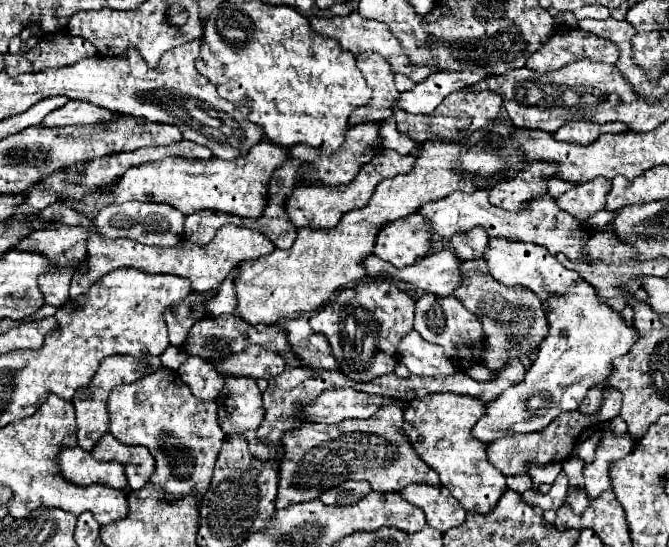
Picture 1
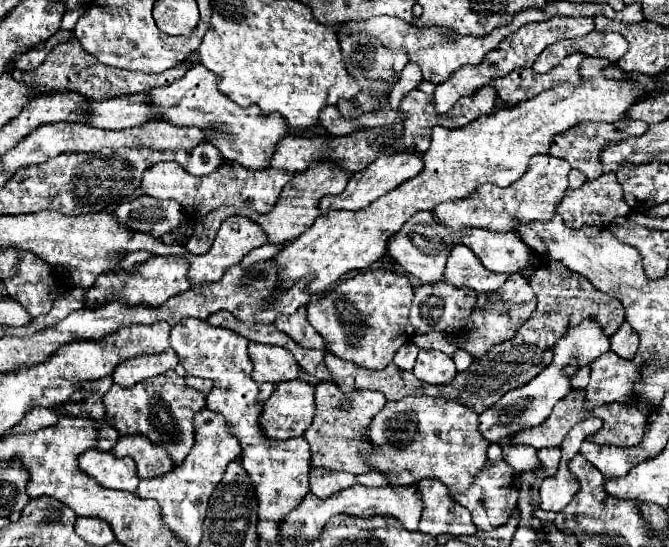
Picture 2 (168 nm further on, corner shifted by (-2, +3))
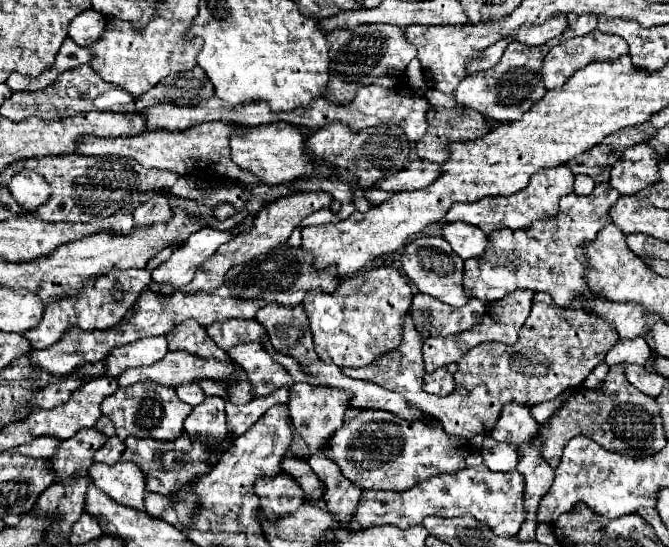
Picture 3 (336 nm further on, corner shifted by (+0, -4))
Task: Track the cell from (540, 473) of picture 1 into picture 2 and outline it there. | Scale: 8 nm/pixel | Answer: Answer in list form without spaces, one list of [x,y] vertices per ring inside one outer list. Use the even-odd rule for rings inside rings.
[[[503,438],[501,442],[501,448],[503,448],[503,458],[505,462],[519,474],[523,472],[535,472],[541,466],[541,460],[537,456],[537,450],[533,446],[523,446],[523,444],[513,444],[511,440]]]

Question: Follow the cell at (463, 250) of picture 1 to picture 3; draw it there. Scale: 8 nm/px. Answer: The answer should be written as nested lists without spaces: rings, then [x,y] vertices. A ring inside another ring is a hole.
[[[557,165],[553,169],[541,169],[529,181],[529,185],[521,193],[513,193],[513,197],[485,197],[473,203],[457,203],[445,215],[447,223],[465,221],[479,227],[483,233],[491,233],[495,229],[523,229],[533,221],[553,217],[559,209],[559,199],[573,193],[573,171],[567,165]]]

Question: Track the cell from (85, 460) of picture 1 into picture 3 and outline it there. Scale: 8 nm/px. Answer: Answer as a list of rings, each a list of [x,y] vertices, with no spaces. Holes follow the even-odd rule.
[[[119,461],[113,467],[95,463],[89,469],[89,475],[93,477],[95,487],[117,503],[145,511],[145,475],[135,463]]]

